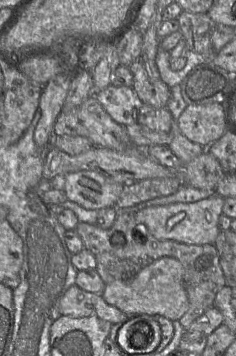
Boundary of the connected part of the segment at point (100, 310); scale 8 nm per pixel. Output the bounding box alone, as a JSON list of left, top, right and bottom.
[59,284,140,324]

